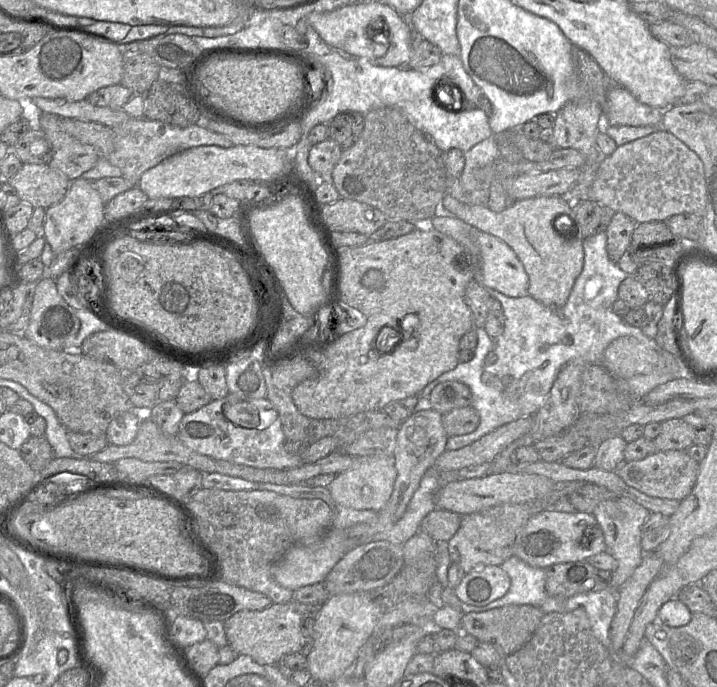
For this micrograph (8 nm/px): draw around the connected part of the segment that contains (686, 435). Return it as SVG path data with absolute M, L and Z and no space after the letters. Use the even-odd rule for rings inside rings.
M672 418L662 422L661 431L654 440L657 451L686 451L694 444L695 430L684 418Z

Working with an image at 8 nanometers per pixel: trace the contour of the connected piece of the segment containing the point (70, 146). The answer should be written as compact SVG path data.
M43 113L40 115L39 124L54 149L49 167L62 172L72 181L92 169L100 155L96 148L82 144L61 130L60 118L53 114Z

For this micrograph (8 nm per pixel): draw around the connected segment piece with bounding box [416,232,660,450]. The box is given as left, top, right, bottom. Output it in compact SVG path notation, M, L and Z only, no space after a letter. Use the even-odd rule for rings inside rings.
M600 232L594 236L583 238L584 264L580 275L575 280L566 303L559 308L545 306L530 295L509 297L494 289L486 288L488 293L497 299L504 311L504 330L497 338L492 339L481 327L474 327L478 336L473 358L458 365L428 383L416 396L430 396L431 390L439 383L458 381L467 385L471 391L471 405L480 415L479 426L471 433L448 437L446 449L457 450L478 440L483 435L511 421L534 415L547 402L555 378L567 363L590 365L601 363L607 346L616 338L631 336L652 349L660 349L655 340L647 337L641 328L627 324L622 317L615 314L612 305L618 299L620 283L628 276L617 263L612 262L606 250L607 236Z

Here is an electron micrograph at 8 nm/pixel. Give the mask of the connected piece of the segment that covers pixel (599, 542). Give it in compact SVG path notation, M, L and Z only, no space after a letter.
M553 508L532 516L516 537L514 555L531 566L546 569L558 563L586 561L607 551L603 532L592 514L562 512Z

